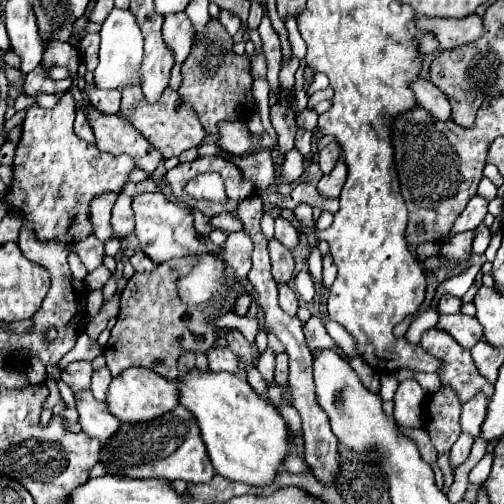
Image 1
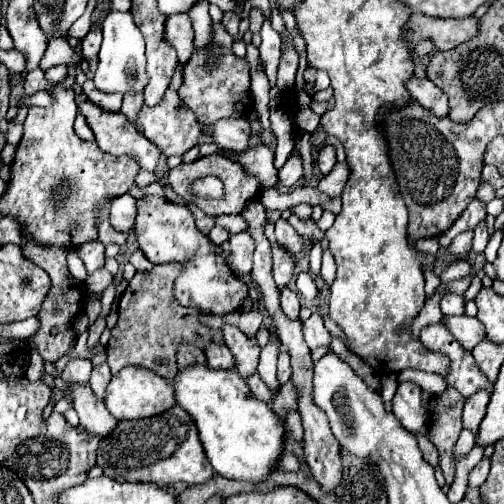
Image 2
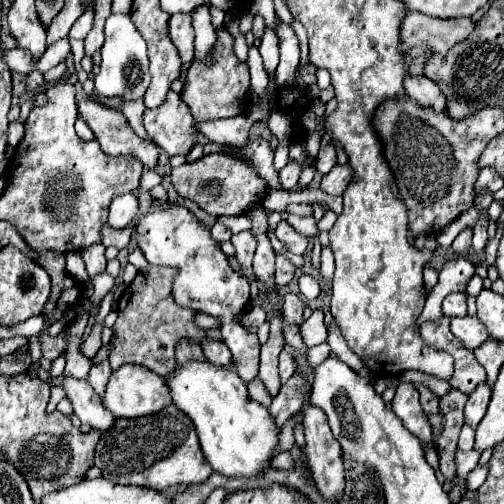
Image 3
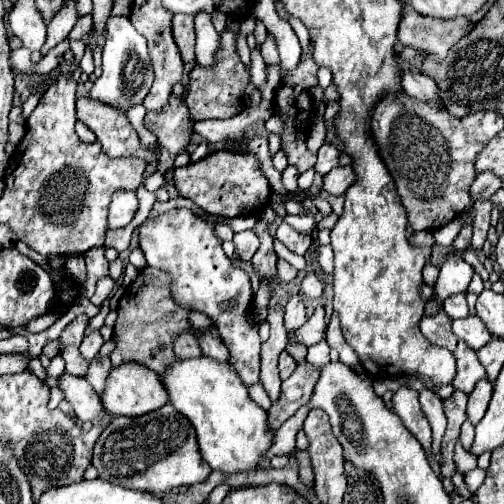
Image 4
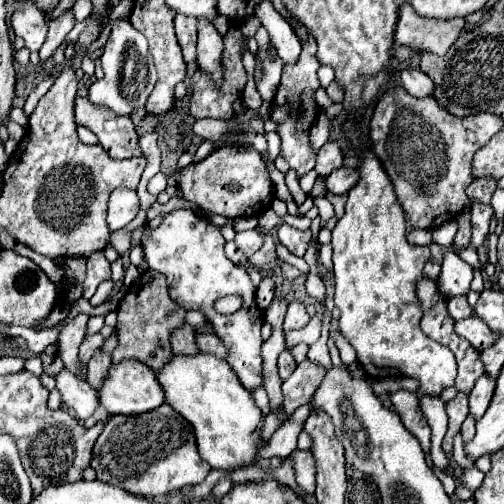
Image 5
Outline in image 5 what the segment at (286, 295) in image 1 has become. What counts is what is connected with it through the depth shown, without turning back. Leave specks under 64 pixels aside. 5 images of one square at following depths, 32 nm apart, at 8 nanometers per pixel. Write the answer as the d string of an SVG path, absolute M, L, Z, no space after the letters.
M296 300L290 302L286 318L284 318L284 330L300 330L310 322L310 316L304 308L304 304L298 304Z

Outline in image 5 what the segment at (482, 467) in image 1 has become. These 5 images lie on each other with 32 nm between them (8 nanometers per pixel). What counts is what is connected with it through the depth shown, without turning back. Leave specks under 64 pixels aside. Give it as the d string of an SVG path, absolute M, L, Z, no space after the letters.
M478 468L464 470L464 472L462 472L462 476L460 476L462 486L464 486L464 488L468 488L468 490L472 490L472 492L482 484L482 480L484 480L484 474L482 474Z

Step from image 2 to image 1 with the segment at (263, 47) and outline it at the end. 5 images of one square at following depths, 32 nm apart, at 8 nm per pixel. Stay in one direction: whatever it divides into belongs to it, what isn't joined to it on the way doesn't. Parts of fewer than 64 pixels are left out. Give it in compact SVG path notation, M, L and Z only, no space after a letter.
M264 14L258 32L260 32L260 36L262 36L262 56L266 58L266 66L268 66L266 80L270 82L270 88L272 88L272 90L280 90L280 84L278 84L278 72L280 72L280 64L282 64L280 38L278 38L278 34L274 32L268 14Z

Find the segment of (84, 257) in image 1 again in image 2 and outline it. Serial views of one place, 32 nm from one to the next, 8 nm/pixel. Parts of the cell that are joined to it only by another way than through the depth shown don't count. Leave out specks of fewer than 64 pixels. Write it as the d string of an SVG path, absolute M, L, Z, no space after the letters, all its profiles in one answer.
M100 242L82 244L82 246L78 248L78 254L80 254L80 258L84 260L89 275L104 266L104 244L100 244Z

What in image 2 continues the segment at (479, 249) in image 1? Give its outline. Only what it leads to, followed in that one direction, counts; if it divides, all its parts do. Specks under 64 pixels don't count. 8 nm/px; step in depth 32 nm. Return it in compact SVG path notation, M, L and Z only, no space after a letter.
M482 220L476 228L474 228L474 252L476 254L482 254L484 252L484 248L486 248L486 244L488 244L488 240L490 240L490 236L488 236L488 232L486 232L486 220Z

